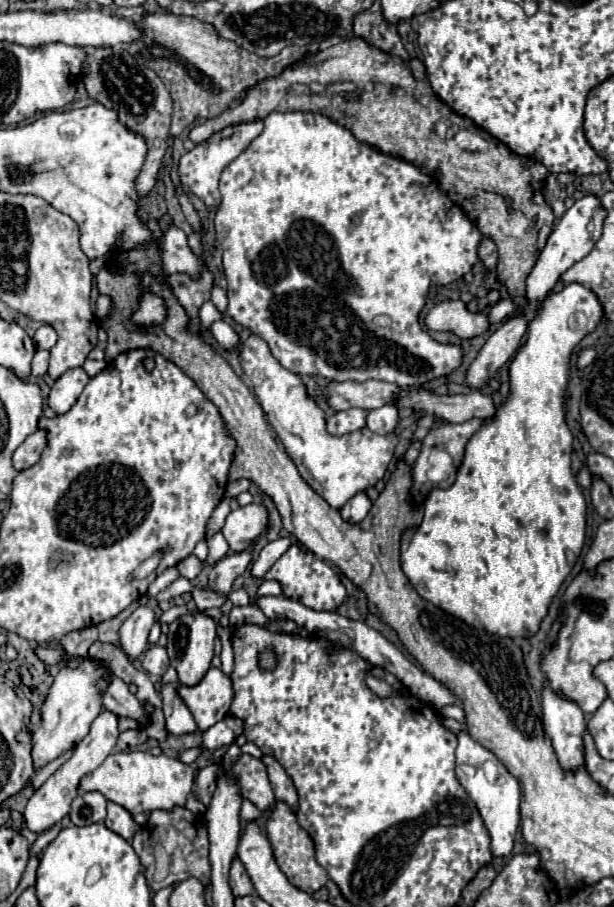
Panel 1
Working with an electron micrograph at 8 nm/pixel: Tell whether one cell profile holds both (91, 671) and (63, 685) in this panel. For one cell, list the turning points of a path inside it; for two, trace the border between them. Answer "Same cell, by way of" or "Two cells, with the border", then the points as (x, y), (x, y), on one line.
Same cell, by way of (91, 673)

